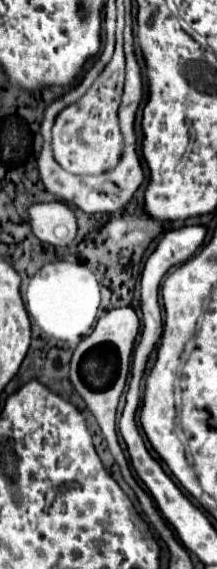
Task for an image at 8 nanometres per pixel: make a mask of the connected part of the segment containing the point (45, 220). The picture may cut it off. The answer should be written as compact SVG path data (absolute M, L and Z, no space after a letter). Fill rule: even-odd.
M62 201L36 203L28 207L28 225L32 233L54 247L66 247L76 237L76 217Z

